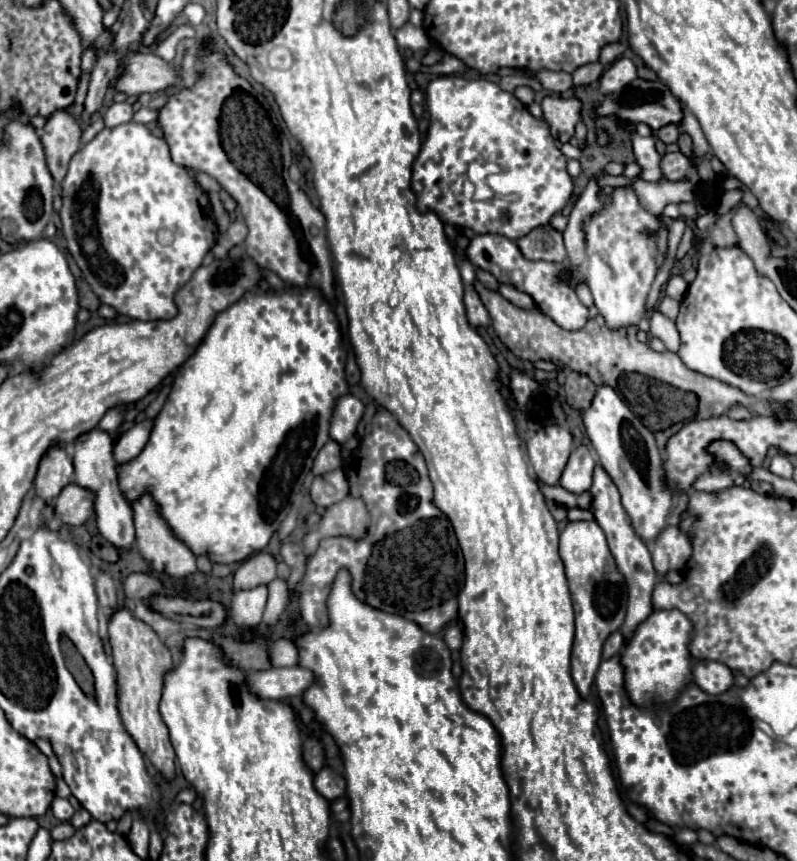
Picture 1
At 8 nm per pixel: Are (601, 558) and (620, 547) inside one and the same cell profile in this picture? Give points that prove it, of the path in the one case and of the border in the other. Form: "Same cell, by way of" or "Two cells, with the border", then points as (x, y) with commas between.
Two cells, with the border (595, 520), (605, 532), (605, 537), (617, 564), (617, 569), (625, 576), (625, 581), (627, 582), (628, 607), (620, 631)

